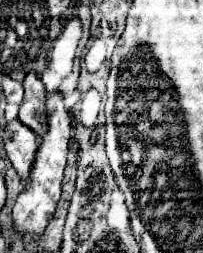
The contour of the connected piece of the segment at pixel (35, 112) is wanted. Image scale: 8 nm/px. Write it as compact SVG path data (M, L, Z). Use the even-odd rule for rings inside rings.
M28 72L24 78L24 102L20 106L20 122L36 132L36 136L44 136L46 132L46 88L36 72Z

